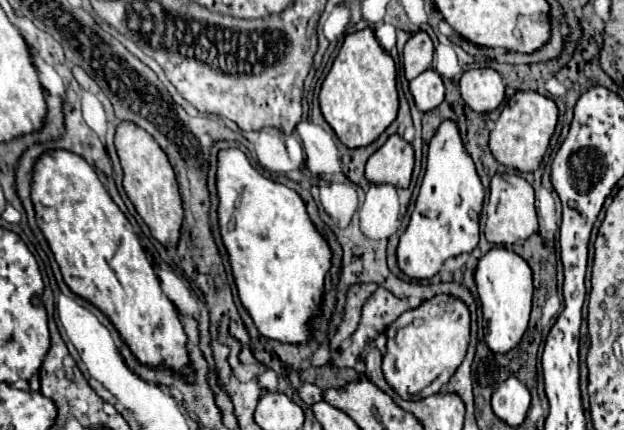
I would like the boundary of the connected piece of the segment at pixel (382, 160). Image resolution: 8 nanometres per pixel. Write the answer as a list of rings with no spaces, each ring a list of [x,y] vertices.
[[[392,135],[366,163],[370,183],[388,183],[400,189],[410,185],[414,169],[414,149],[400,135]]]

